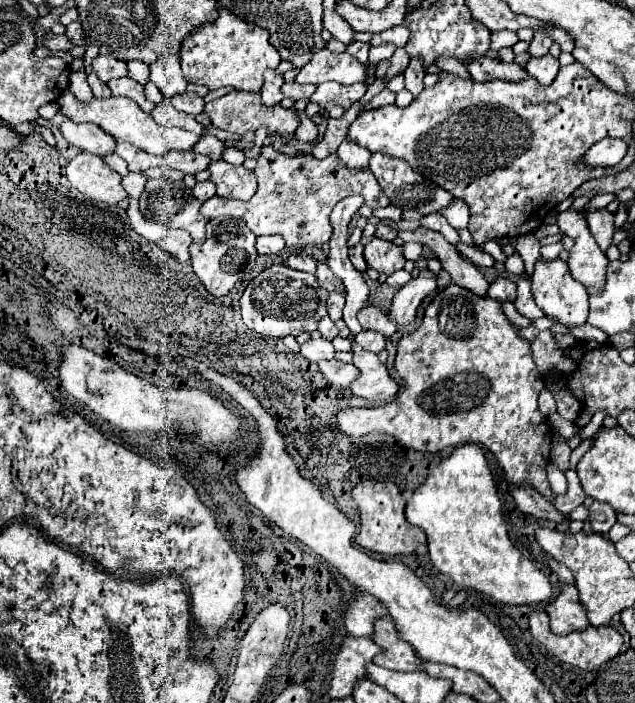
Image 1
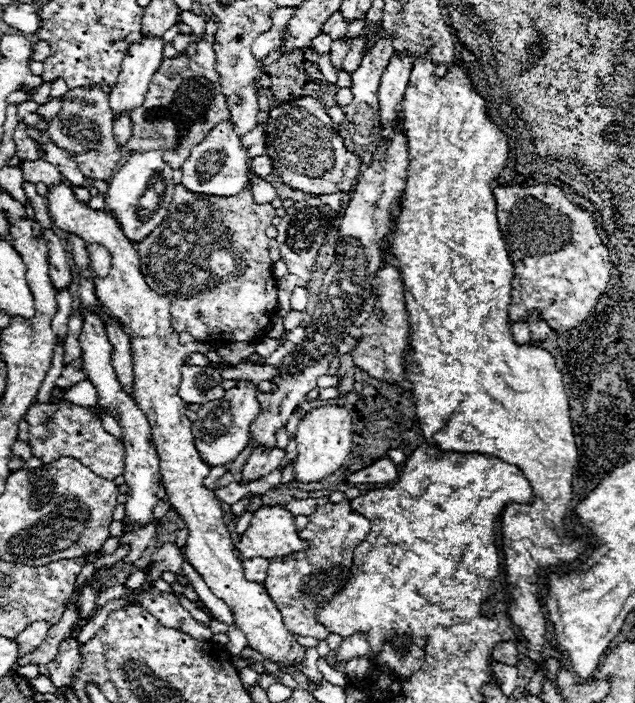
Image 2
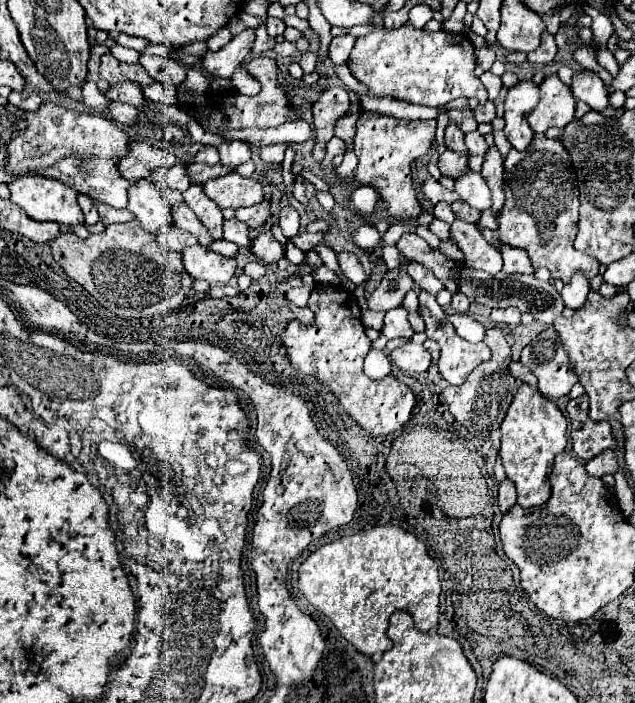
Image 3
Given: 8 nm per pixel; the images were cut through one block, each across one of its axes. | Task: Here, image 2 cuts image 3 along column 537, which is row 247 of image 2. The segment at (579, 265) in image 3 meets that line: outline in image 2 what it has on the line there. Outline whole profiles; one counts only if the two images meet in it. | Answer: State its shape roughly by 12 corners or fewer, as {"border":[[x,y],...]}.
{"border":[[176,186],[136,244],[176,332],[256,342],[276,314],[252,190]]}

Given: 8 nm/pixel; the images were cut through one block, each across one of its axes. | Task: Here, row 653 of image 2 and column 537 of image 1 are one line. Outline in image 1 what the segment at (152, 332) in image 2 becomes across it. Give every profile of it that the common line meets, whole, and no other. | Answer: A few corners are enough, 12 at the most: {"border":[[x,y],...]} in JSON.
{"border":[[560,258],[534,264],[532,296],[546,316],[584,324],[588,292]]}

